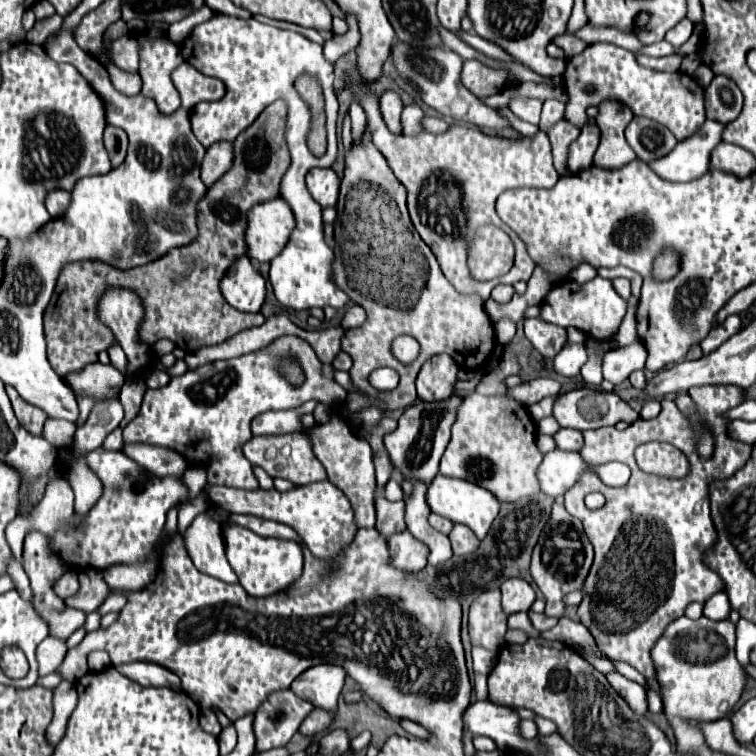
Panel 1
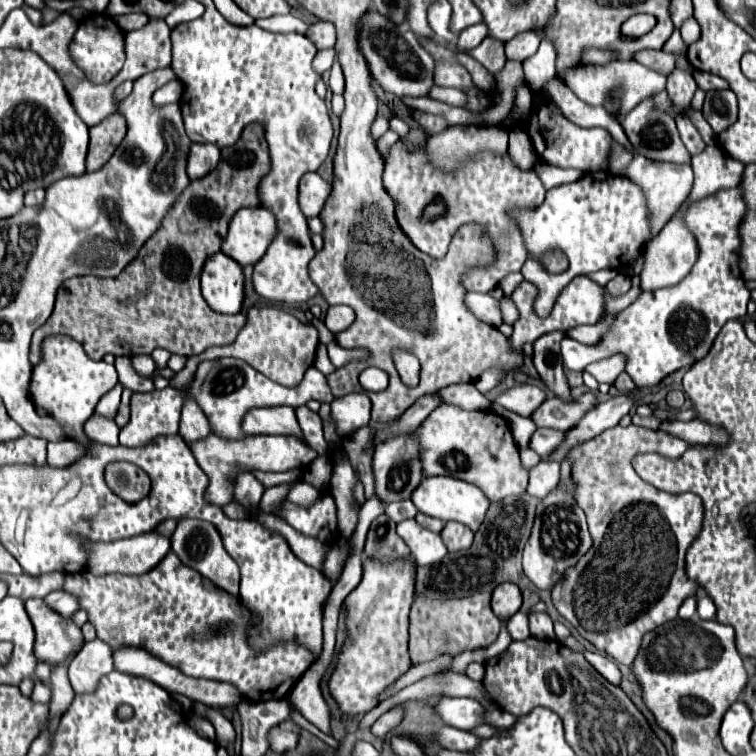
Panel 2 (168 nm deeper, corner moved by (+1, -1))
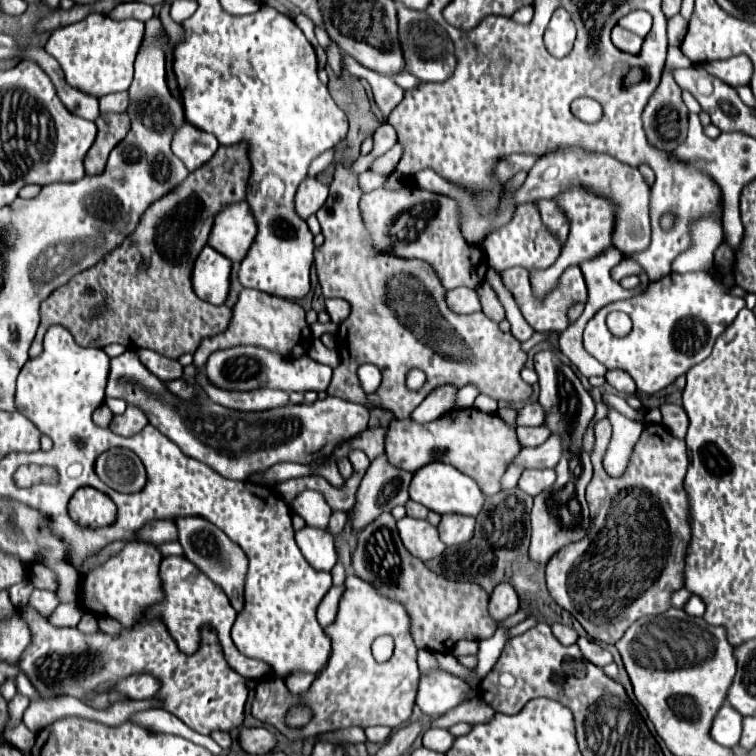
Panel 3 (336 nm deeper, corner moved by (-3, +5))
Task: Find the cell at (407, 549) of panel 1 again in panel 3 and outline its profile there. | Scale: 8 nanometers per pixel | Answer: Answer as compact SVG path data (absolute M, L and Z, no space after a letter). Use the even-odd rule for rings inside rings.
M347 575L345 593L339 603L339 615L325 633L331 637L331 657L327 667L317 675L305 695L293 697L281 677L273 677L257 685L253 701L253 717L275 725L283 735L291 739L321 735L345 727L373 727L385 725L391 729L403 727L415 707L415 695L419 687L417 647L411 637L411 617L403 603L383 597L371 583L357 575ZM379 635L391 635L395 639L393 657L387 663L377 663L371 655L371 643ZM297 703L305 703L313 711L313 717L301 729L287 723L287 713Z

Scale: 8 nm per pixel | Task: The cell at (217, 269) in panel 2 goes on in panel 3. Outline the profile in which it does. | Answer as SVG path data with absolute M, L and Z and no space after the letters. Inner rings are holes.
M207 245L193 267L193 287L197 295L213 305L223 305L229 295L229 285L231 261Z

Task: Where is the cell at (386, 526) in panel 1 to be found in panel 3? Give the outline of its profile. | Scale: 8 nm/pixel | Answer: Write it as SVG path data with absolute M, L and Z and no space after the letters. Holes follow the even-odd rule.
M389 511L381 513L361 531L357 551L353 553L353 571L361 579L373 583L381 595L389 595L391 599L405 603L409 615L413 617L413 641L419 649L449 653L455 641L483 641L497 629L497 623L487 609L489 595L477 587L477 583L447 581L441 579L441 575L433 575L421 559L413 557L405 549L395 527L395 517Z

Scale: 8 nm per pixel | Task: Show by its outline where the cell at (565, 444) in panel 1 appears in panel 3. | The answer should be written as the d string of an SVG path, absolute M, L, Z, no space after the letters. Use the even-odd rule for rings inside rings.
M541 425L541 427L517 427L517 437L521 447L537 447L549 439L551 429Z

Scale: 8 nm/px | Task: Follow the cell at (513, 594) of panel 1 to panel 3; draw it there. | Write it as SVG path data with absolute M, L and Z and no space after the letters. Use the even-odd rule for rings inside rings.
M499 583L493 593L491 593L491 599L489 599L489 613L493 615L495 621L503 621L507 619L509 615L517 613L519 609L519 597L517 597L517 591L513 589L511 583Z

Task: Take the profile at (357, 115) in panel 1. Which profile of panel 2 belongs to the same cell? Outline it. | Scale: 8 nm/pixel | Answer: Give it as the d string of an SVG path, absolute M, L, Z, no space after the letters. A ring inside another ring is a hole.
M335 61L335 63L331 65L329 87L331 87L333 93L343 93L343 89L345 89L345 81L343 81L343 73L341 73L341 65L339 65L339 61Z

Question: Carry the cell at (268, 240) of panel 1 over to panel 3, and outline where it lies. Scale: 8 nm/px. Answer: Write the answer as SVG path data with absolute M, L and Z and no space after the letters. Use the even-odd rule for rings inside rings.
M233 203L217 215L209 245L231 261L243 261L257 237L257 221L249 203Z

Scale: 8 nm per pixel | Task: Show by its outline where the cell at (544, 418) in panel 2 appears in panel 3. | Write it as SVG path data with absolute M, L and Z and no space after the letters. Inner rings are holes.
M525 403L519 407L517 425L545 425L545 409L541 403Z

